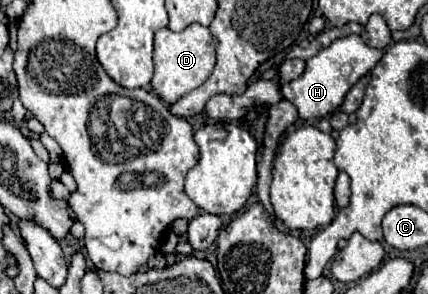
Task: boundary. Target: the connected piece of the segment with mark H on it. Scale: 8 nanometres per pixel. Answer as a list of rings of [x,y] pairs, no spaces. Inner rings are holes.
[[[349,34],[345,38],[339,38],[331,46],[323,48],[317,56],[307,60],[307,68],[305,68],[305,74],[301,78],[283,84],[283,98],[291,100],[297,106],[299,116],[303,120],[323,118],[325,114],[331,114],[341,106],[349,88],[361,76],[365,76],[369,70],[373,70],[375,64],[381,60],[381,56],[383,56],[383,50],[367,46],[361,40],[361,36],[357,36],[357,34]]]

